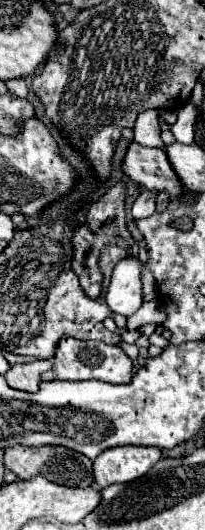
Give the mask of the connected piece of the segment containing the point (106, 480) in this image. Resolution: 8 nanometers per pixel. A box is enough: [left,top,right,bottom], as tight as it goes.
[93,446,161,488]

